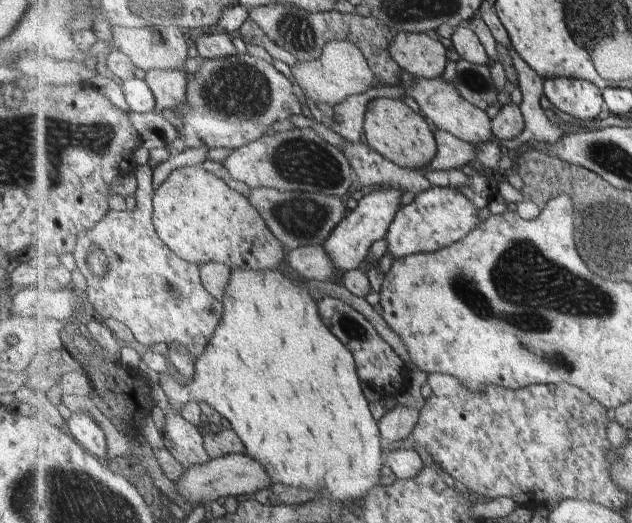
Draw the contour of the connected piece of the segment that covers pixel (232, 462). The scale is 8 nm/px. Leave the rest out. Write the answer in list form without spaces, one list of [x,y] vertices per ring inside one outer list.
[[[239,453],[217,457],[207,464],[190,468],[177,487],[183,496],[207,505],[211,500],[221,502],[227,496],[238,498],[253,494],[257,490],[268,488],[272,483],[273,480],[260,462],[249,454]]]

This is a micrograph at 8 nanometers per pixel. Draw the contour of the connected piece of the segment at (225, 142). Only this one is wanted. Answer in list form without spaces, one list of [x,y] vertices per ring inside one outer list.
[[[248,52],[239,53],[224,59],[211,59],[208,62],[203,60],[200,70],[193,76],[193,82],[189,84],[189,105],[186,105],[185,111],[185,124],[179,128],[180,136],[185,140],[185,144],[188,147],[198,147],[205,144],[207,147],[228,147],[231,149],[238,149],[239,147],[245,146],[250,142],[256,141],[263,135],[271,133],[270,125],[274,121],[279,121],[281,119],[288,119],[290,115],[301,114],[301,102],[295,98],[293,94],[293,80],[289,80],[289,76],[282,74],[273,66],[270,59],[256,57],[255,55],[250,55]]]

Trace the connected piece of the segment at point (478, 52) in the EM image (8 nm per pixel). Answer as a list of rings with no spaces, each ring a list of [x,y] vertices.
[[[457,27],[449,39],[461,59],[467,59],[476,65],[491,64],[486,48],[472,27]]]

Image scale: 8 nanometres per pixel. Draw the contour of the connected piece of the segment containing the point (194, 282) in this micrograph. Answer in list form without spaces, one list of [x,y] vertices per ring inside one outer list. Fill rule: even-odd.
[[[146,164],[139,165],[135,170],[135,177],[137,182],[136,208],[126,211],[108,211],[98,223],[95,223],[94,227],[91,227],[91,230],[79,235],[78,245],[68,261],[73,261],[87,279],[88,289],[85,295],[88,296],[90,302],[89,310],[94,311],[98,317],[111,318],[111,322],[117,319],[124,323],[132,331],[134,338],[146,347],[153,346],[157,342],[165,342],[168,346],[179,342],[187,346],[195,358],[199,358],[209,349],[214,332],[221,324],[224,304],[204,286],[200,265],[183,260],[159,236],[154,223],[153,168]],[[95,250],[100,250],[105,260],[109,262],[109,270],[102,277],[99,274],[105,266],[93,268],[91,264]]]

